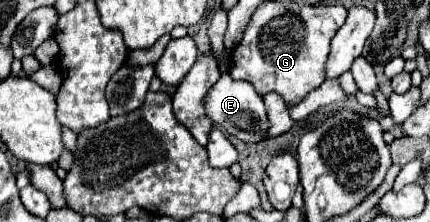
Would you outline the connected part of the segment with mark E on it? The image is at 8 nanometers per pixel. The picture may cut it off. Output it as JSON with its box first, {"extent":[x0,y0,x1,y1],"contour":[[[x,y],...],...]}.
{"extent":[202,73,266,143],"contour":[[[222,73],[218,83],[210,87],[210,93],[202,99],[202,107],[206,107],[206,117],[210,117],[214,127],[224,127],[224,133],[236,135],[244,143],[258,143],[266,139],[266,109],[262,97],[254,91],[254,87],[246,81],[234,81],[228,73]]]}

